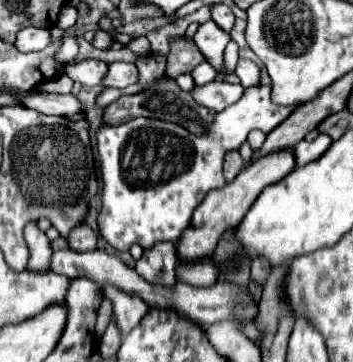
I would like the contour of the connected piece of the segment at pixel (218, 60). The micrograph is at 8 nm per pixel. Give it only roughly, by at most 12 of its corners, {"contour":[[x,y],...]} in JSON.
{"contour":[[213,20],[195,34],[197,48],[217,70],[231,40]]}

